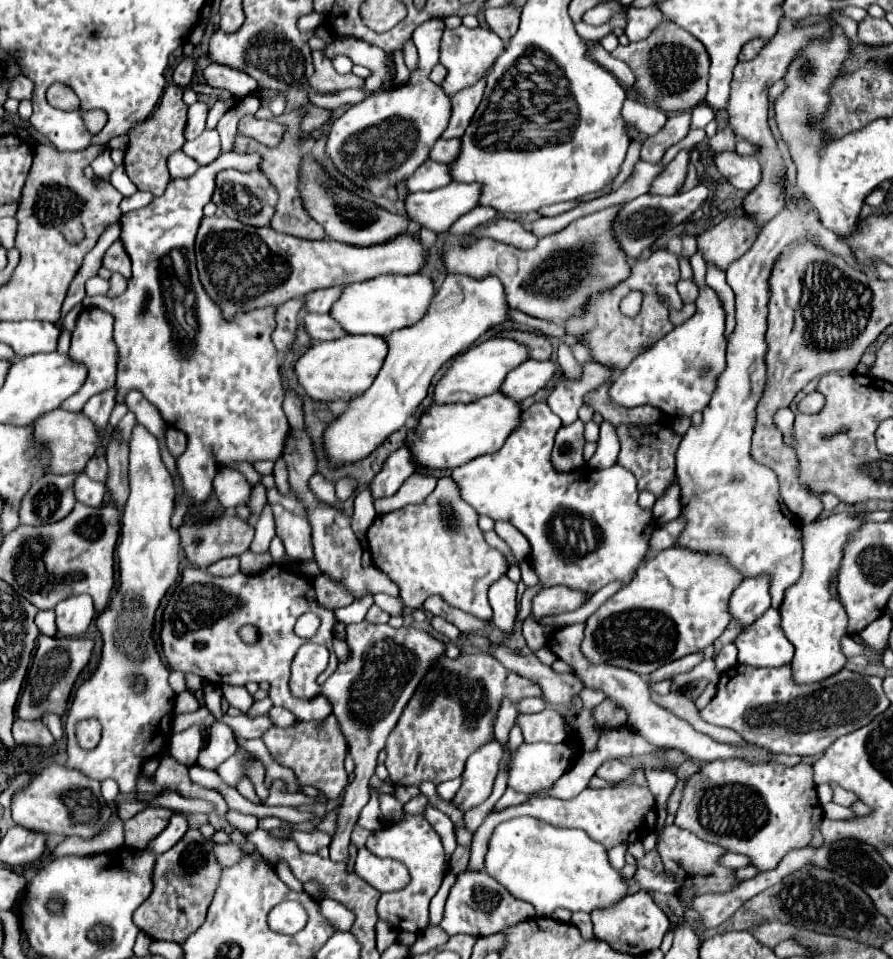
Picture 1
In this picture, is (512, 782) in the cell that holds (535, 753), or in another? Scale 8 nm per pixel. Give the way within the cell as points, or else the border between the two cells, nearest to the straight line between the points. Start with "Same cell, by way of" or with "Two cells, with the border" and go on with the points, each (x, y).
Same cell, by way of (527, 770)

